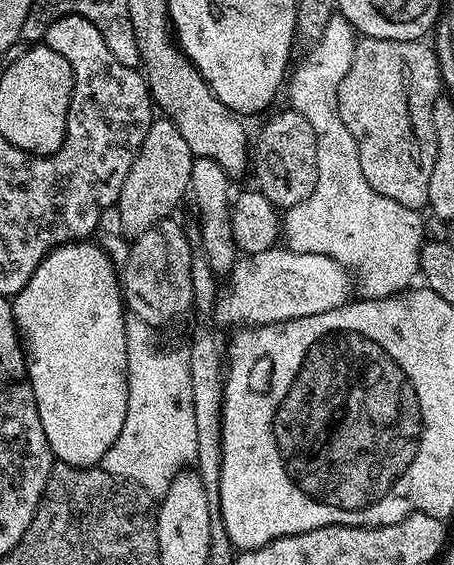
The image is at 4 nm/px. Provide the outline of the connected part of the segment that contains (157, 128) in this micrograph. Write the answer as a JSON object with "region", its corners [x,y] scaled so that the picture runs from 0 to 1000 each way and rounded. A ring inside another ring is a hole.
{"region":[[[363,207],[341,209],[317,242],[317,257],[308,257],[300,271],[300,285],[291,285],[291,299],[282,299],[282,313],[273,313],[273,329],[264,333],[256,361],[260,395],[280,425],[306,423],[335,405],[335,398],[381,382],[374,379],[390,370],[392,358],[412,350],[430,280],[423,264],[414,264],[414,250],[405,250],[381,214]]]}

